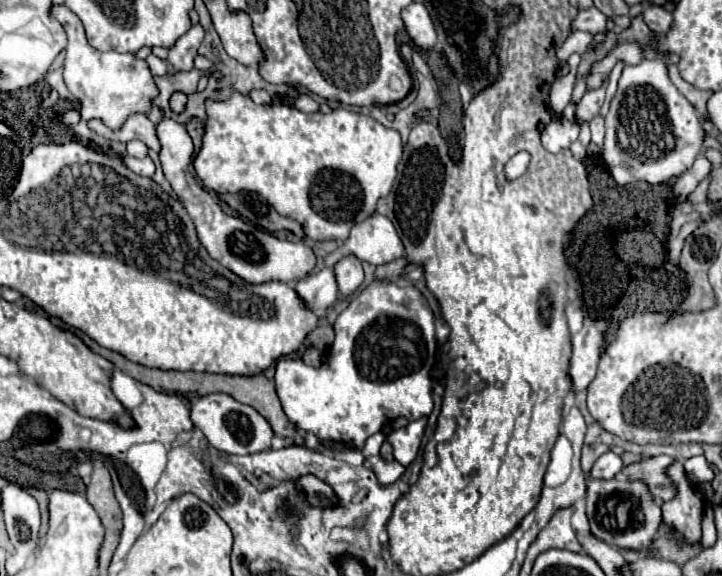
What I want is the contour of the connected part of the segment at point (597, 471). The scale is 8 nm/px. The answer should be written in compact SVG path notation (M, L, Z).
M608 451L608 453L604 453L604 455L600 455L600 457L596 459L590 475L592 475L594 479L614 479L614 477L622 471L622 465L624 465L624 463L622 463L620 455Z

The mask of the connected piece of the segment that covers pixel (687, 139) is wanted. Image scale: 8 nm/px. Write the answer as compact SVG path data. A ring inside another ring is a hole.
M642 61L638 65L624 67L622 77L618 81L616 97L612 99L610 111L606 115L606 139L602 151L602 161L606 165L610 167L622 165L636 179L662 183L672 177L680 177L686 169L690 169L696 153L702 149L702 139L704 139L704 129L700 127L700 117L694 105L682 93L678 93L678 89L670 83L664 61Z

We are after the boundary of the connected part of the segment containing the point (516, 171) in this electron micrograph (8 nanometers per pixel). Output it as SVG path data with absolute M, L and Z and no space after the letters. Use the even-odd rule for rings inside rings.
M526 151L516 153L516 155L506 163L506 177L510 177L510 179L520 177L520 175L526 171L528 161L530 161L530 155L528 155Z

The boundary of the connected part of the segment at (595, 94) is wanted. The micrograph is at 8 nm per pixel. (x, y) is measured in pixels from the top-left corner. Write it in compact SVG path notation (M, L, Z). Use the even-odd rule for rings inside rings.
M604 79L604 83L598 89L590 89L590 91L584 93L584 97L582 97L582 101L578 103L578 109L576 109L578 121L592 121L596 117L598 109L604 103L606 85L608 85L608 79Z

